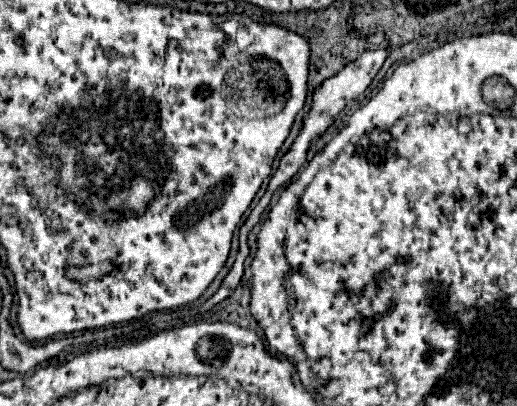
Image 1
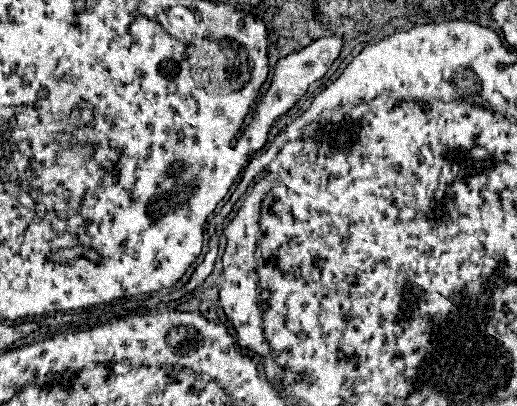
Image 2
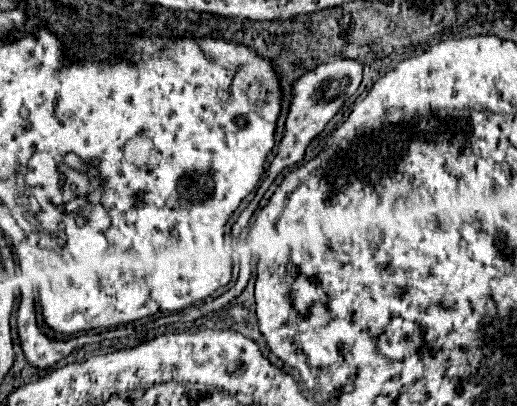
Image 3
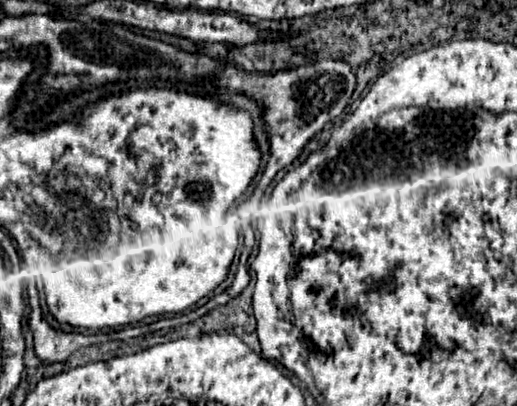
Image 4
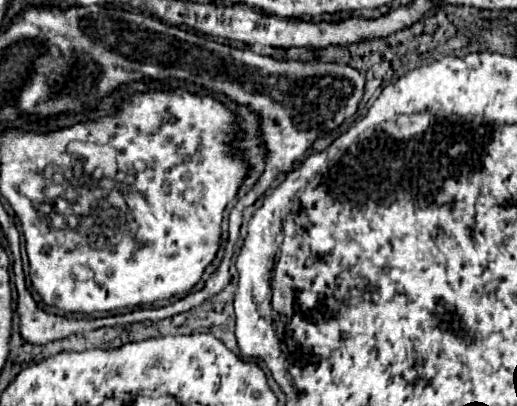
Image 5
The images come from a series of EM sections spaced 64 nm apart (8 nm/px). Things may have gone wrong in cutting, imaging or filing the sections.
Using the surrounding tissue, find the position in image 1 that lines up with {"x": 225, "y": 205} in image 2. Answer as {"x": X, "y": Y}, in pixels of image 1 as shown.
{"x": 250, "y": 216}

